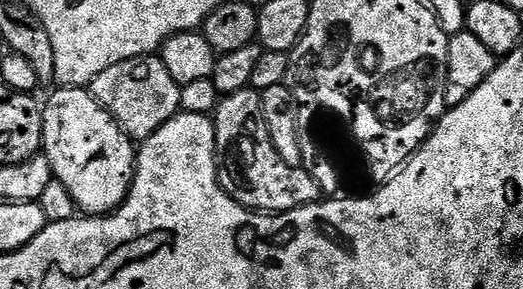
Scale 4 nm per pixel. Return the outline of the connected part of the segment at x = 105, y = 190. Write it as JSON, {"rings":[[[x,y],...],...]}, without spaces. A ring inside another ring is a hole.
{"rings":[[[59,88],[43,106],[43,148],[54,181],[65,184],[76,207],[87,216],[106,216],[119,209],[131,190],[137,161],[136,143],[115,122],[113,117],[87,88]]]}

